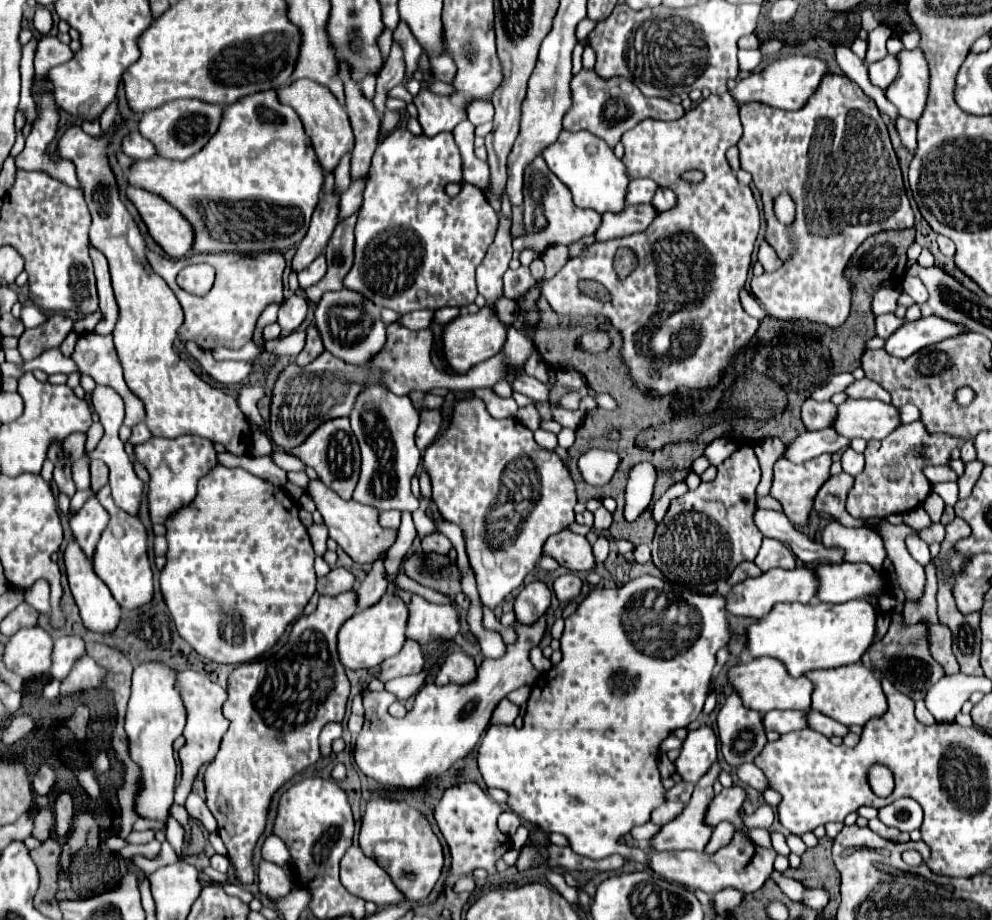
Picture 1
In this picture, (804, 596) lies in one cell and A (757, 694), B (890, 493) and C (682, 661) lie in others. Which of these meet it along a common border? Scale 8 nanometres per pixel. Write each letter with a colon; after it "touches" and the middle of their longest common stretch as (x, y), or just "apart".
A: apart
B: apart
C: touches (726, 607)

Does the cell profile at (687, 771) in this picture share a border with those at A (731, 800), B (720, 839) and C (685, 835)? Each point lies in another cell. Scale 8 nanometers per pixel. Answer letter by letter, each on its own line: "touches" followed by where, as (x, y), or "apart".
A: apart
B: apart
C: touches (700, 778)

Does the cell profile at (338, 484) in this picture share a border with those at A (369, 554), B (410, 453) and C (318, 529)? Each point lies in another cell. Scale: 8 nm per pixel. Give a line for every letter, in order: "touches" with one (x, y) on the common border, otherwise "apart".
A: touches (334, 490)
B: touches (359, 453)
C: apart

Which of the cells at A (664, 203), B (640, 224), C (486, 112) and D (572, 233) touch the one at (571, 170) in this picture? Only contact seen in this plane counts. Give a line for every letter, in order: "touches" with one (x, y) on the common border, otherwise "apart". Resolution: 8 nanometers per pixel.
A: touches (654, 195)
B: touches (625, 208)
C: apart
D: touches (568, 188)

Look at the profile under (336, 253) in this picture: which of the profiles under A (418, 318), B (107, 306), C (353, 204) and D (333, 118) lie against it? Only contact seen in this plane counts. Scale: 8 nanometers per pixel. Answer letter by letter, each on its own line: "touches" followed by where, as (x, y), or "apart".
A: apart
B: apart
C: touches (349, 215)
D: apart

